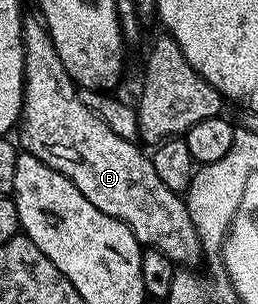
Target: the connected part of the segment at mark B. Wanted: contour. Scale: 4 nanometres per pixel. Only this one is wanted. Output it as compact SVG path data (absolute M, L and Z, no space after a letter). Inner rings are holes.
M26 16L21 22L23 31L23 51L25 52L25 62L23 63L23 79L25 80L25 94L23 95L23 107L21 108L21 141L19 145L22 150L35 159L47 163L55 171L59 171L99 211L111 215L115 219L125 222L135 239L140 241L142 246L158 249L171 259L177 267L197 267L203 261L202 245L199 235L196 233L195 223L192 222L188 213L186 198L180 193L171 191L171 187L166 187L159 175L155 175L155 167L148 152L144 153L140 149L140 144L123 139L123 135L115 135L87 103L83 103L78 85L71 79L67 67L63 67L63 59L59 59L59 51L55 51L55 43L51 39L44 20L40 16Z

